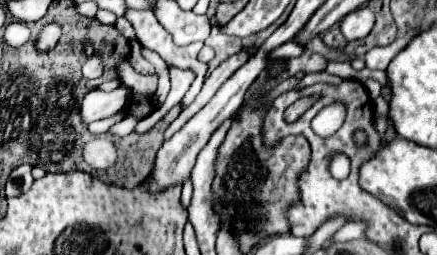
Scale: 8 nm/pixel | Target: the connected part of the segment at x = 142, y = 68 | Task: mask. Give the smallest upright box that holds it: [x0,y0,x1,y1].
[129,42,155,75]

